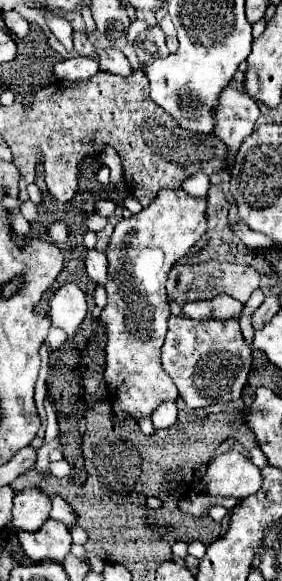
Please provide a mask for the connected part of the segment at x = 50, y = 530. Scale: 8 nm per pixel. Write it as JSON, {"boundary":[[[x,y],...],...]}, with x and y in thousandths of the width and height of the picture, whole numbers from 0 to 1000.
{"boundary":[[[170,893],[135,914],[64,914],[71,935],[113,966],[199,966],[227,969],[234,952],[255,941],[248,914],[227,900]]]}

